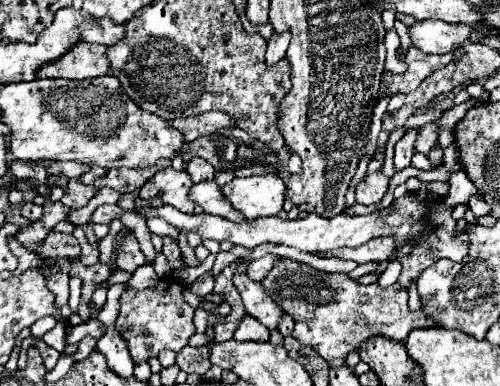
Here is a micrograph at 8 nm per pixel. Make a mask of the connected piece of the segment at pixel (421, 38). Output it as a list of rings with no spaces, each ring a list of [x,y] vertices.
[[[417,21],[409,27],[413,45],[423,53],[435,55],[453,53],[457,47],[461,47],[461,43],[465,43],[467,33],[469,27],[453,27],[439,21]]]

